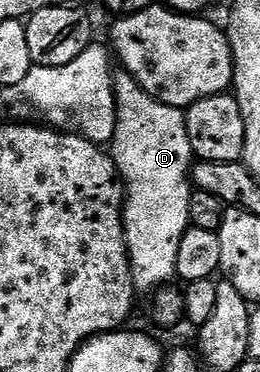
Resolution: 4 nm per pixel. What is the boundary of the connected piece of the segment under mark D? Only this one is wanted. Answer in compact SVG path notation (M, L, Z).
M132 74L114 75L116 102L115 137L109 143L115 167L123 179L123 231L127 255L135 276L136 291L154 291L176 277L177 248L191 225L189 200L193 183L193 155L187 131L187 115L180 107L166 106L147 94Z

